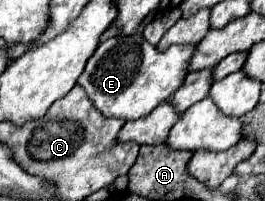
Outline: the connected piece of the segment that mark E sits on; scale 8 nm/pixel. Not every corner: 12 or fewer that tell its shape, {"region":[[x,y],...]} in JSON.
{"region":[[138,33],[98,45],[78,85],[106,117],[168,101],[196,45]]}

